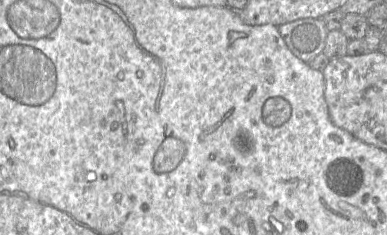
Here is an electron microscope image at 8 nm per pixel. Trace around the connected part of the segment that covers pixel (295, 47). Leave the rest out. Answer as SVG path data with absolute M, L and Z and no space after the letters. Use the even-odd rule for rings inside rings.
M298 19L278 26L278 31L288 49L305 63L323 52L329 32L321 19Z

